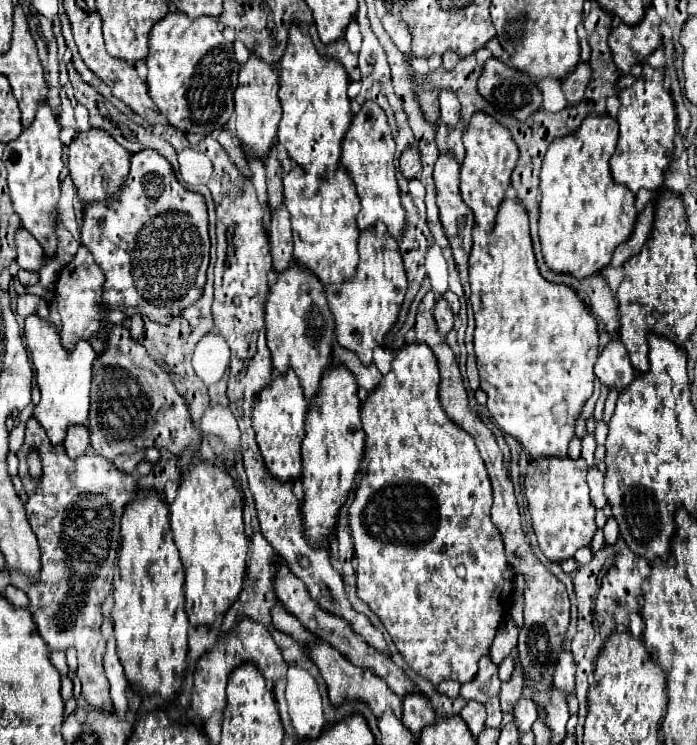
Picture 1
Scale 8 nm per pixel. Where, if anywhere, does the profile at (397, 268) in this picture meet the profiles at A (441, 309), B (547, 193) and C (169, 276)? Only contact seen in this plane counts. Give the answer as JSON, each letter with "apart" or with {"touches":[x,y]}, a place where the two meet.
{"A":"apart","B":"apart","C":"apart"}

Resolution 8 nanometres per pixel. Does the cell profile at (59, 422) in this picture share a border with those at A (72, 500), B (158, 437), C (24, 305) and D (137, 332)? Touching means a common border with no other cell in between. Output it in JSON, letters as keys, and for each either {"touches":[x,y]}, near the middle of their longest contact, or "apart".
{"A":{"touches":[45,432]},"B":{"touches":[90,390]},"C":{"touches":[38,316]},"D":"apart"}

